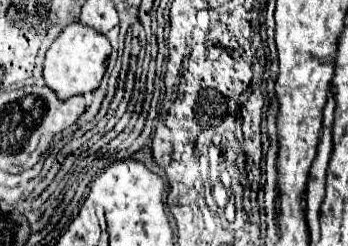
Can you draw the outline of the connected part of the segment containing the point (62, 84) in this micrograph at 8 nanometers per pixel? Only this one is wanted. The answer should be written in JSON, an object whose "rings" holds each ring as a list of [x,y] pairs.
{"rings":[[[72,23],[64,27],[64,31],[56,37],[56,41],[46,51],[42,75],[46,85],[56,93],[56,97],[60,101],[66,101],[74,95],[84,95],[98,89],[106,73],[108,57],[110,57],[110,41],[102,33],[82,23]]]}

